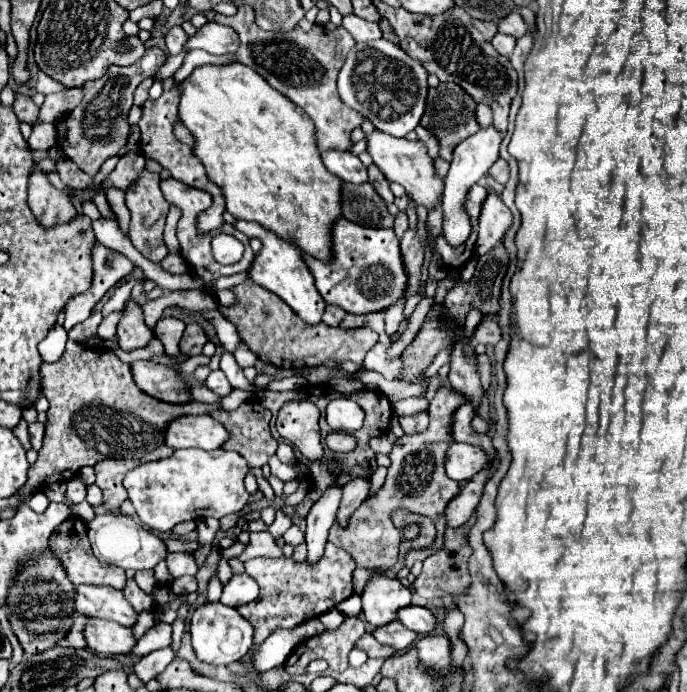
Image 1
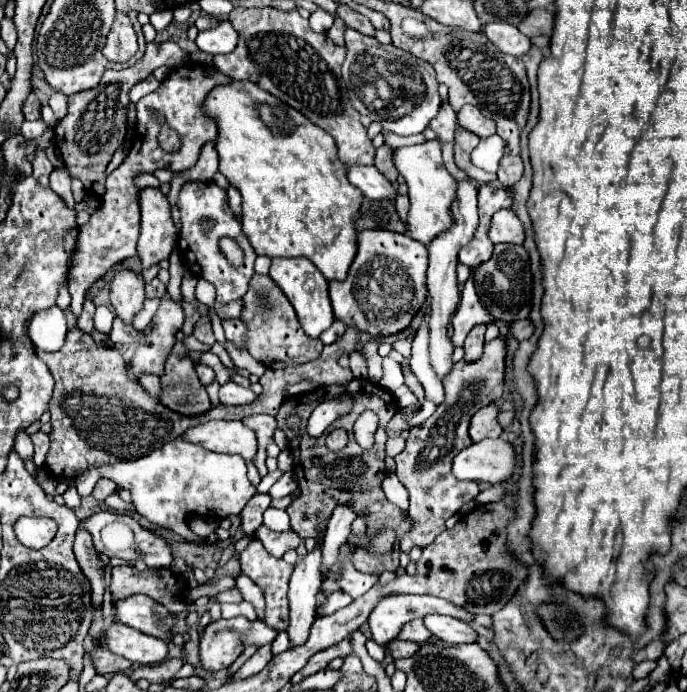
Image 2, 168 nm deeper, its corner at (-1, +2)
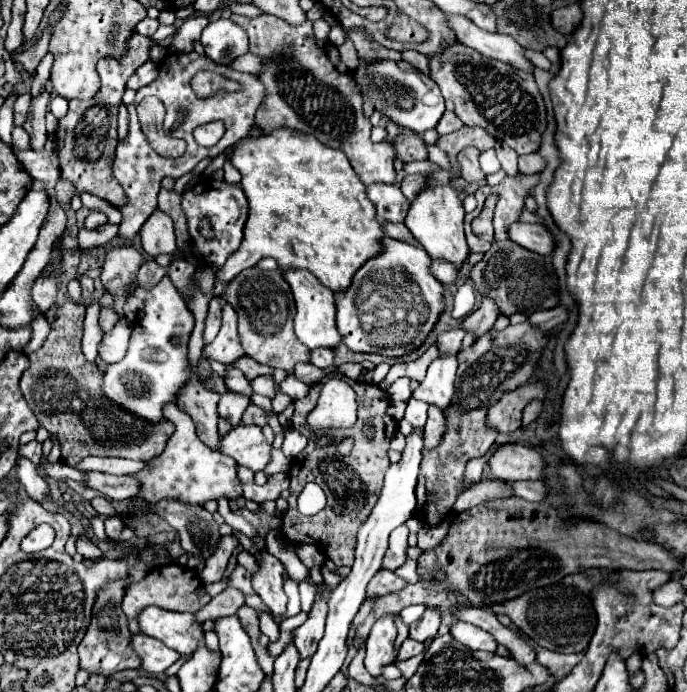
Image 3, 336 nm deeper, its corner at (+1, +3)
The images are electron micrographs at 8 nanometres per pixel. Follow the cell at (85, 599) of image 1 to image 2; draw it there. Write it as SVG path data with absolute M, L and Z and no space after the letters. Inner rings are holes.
M142 594L114 600L114 620L120 624L126 624L126 626L132 626L144 634L162 638L162 640L170 638L170 628L174 626L174 616L168 610L164 610L162 606L158 606L154 600L150 600L148 596L142 596Z

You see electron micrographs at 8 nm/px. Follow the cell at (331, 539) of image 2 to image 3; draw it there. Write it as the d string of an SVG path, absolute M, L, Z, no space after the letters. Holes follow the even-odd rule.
M322 595L314 603L314 609L310 611L308 621L294 631L294 645L300 653L300 659L312 657L312 653L316 653L316 645L324 635L324 623L326 623L326 611L328 611L326 601L328 601L328 595Z

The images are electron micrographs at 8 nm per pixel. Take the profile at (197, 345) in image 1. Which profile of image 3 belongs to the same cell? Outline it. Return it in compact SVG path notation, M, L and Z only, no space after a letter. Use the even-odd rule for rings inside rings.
M218 299L210 301L208 317L206 317L206 329L204 329L204 341L214 341L214 337L220 331L220 321L222 321L222 305Z

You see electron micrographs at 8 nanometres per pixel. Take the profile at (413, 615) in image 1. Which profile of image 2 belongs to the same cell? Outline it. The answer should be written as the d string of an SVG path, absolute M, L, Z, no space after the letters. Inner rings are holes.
M426 614L424 624L428 626L428 630L446 642L474 642L476 640L476 632L470 628L470 624L450 618L450 616L442 616L442 614Z

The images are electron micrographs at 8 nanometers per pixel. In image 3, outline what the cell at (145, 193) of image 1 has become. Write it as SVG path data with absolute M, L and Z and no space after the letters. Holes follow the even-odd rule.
M160 209L144 223L144 227L140 231L140 237L142 237L144 251L152 257L156 257L160 253L174 253L176 251L174 223Z

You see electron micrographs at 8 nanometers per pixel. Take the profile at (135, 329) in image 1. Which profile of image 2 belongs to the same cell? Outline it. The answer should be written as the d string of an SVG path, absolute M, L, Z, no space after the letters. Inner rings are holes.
M122 270L114 276L110 284L110 302L114 306L116 316L124 324L132 324L134 316L142 310L144 304L144 282L140 274Z

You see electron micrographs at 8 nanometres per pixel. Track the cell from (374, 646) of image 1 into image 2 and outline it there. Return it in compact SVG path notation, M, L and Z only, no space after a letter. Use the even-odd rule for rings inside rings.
M394 640L394 642L386 642L386 646L382 646L386 654L392 654L392 658L410 658L416 650L418 644L414 642L402 642L402 640Z

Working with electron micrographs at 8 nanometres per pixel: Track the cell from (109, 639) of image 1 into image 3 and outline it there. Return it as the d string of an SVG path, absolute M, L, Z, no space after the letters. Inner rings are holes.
M134 635L132 647L142 659L142 669L152 675L164 673L170 665L174 665L180 659L180 653L164 647L160 641L156 641L148 635Z

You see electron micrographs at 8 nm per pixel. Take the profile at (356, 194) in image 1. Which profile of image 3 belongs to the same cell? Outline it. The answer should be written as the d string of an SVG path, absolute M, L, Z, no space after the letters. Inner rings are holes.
M384 223L382 229L384 229L386 237L390 237L390 239L404 241L404 243L410 243L410 245L420 245L420 243L412 237L412 233L408 231L408 227L406 227L404 223Z

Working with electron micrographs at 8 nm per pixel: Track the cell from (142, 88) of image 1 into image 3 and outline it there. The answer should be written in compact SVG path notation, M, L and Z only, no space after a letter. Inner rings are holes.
M148 61L148 63L144 63L144 65L128 79L128 87L134 89L134 91L138 91L140 87L152 83L156 77L158 77L158 69L156 69L154 61Z

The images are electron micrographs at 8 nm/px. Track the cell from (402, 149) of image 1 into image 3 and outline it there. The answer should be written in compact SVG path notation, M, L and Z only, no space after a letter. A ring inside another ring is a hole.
M448 171L430 173L428 177L430 177L430 187L426 191L422 191L412 201L412 207L410 207L404 223L410 229L410 233L422 243L422 247L426 249L426 253L432 259L448 261L448 263L456 265L460 271L464 261L468 259L468 245L464 239L464 225L462 225L464 209L462 209L462 203L458 199L458 191L452 189L452 175Z

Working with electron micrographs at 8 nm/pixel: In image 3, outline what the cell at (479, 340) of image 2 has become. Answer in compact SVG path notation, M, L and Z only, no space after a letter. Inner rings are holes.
M482 297L480 307L464 319L462 327L464 327L464 331L472 331L476 335L482 335L494 327L494 321L498 317L500 317L500 311L498 311L498 305L492 301L492 297Z

